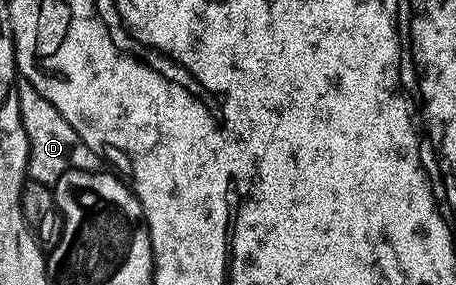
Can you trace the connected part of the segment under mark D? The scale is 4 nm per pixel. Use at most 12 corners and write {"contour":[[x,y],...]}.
{"contour":[[18,72],[30,180],[53,189],[102,156]]}

